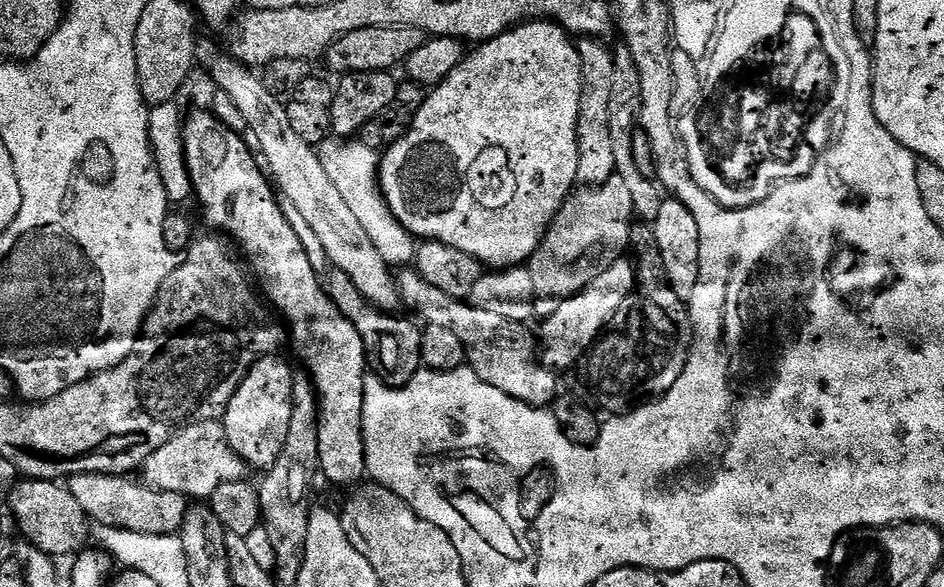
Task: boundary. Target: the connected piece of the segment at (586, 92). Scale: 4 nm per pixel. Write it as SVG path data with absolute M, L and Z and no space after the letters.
M584 38L579 41L582 74L582 94L578 106L578 174L581 185L591 186L606 182L617 175L614 156L614 138L610 130L610 90L614 87L613 49L604 45L600 38Z

